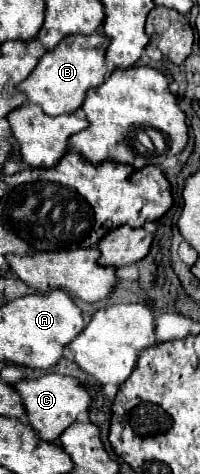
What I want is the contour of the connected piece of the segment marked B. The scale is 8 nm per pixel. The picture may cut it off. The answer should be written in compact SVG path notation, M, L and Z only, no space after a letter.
M92 33L88 37L72 35L60 41L54 51L46 51L46 55L40 57L36 69L30 73L30 77L20 85L20 91L26 93L28 103L40 105L44 113L48 115L64 115L64 113L76 113L84 99L88 89L100 87L106 79L106 65L104 65L104 53L108 49L108 37L100 33Z

